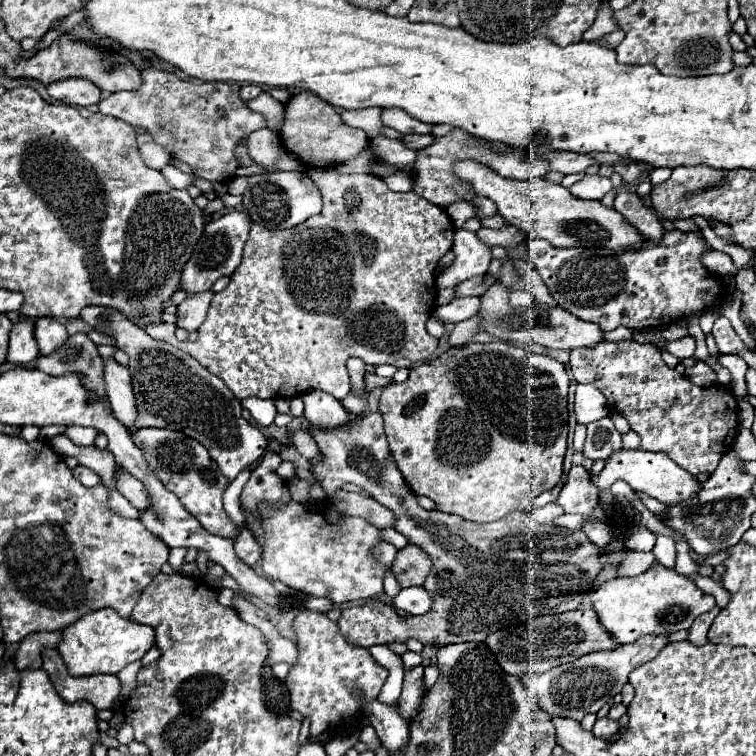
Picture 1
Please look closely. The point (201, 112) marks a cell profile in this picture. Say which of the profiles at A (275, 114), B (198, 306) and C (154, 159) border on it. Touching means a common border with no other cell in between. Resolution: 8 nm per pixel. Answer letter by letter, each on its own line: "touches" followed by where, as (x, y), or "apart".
A: touches (256, 112)
B: apart
C: touches (156, 141)

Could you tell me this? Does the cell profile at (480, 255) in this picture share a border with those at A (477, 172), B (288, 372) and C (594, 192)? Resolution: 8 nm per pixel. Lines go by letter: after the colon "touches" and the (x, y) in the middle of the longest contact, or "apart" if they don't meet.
A: apart
B: touches (453, 239)
C: apart

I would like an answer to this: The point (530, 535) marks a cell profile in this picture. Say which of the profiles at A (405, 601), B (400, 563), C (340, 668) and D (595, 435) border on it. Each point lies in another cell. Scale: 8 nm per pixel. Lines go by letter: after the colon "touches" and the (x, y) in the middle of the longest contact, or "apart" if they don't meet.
A: touches (431, 604)
B: touches (428, 556)
C: touches (349, 640)
D: apart

